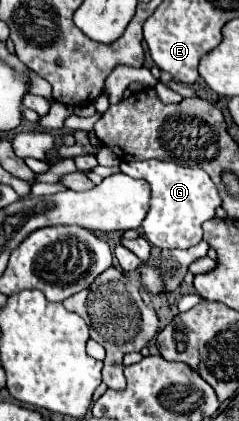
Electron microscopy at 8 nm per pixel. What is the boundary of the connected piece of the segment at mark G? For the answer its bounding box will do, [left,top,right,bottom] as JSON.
[120,159,222,249]

